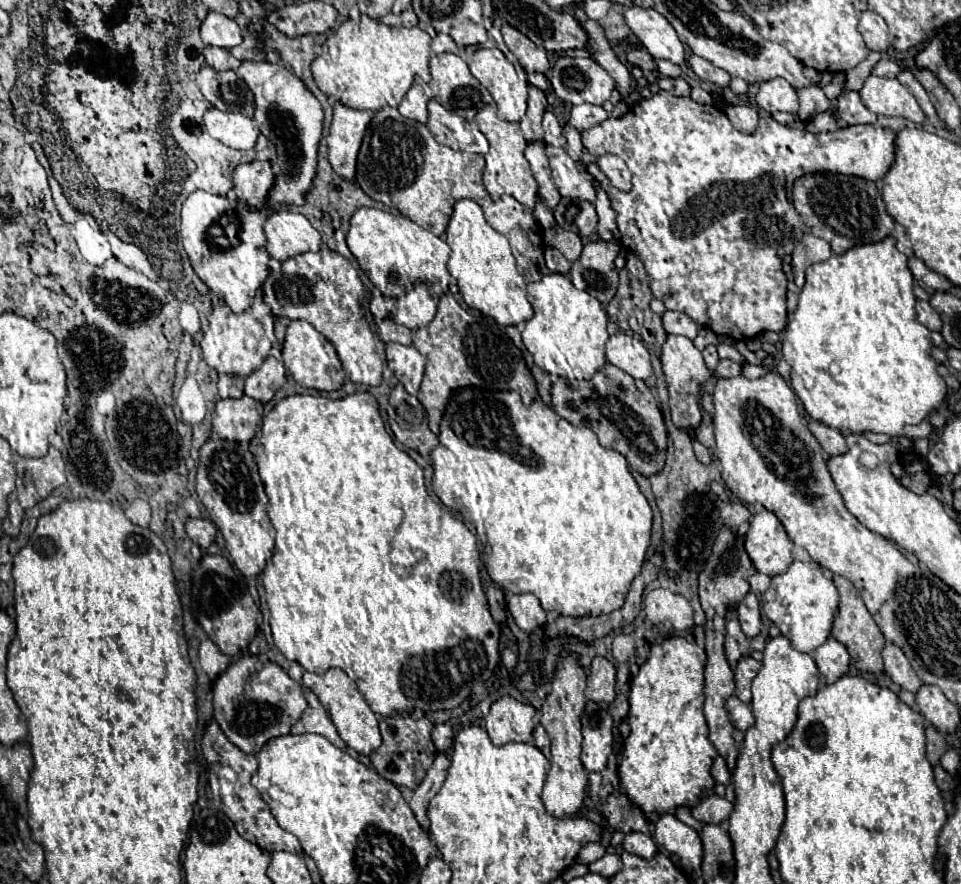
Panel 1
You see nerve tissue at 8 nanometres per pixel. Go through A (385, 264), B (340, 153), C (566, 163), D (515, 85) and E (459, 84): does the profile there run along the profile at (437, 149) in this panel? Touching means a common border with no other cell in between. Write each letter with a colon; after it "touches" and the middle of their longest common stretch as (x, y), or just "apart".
A: touches (414, 222)
B: touches (359, 147)
C: apart
D: apart
E: apart

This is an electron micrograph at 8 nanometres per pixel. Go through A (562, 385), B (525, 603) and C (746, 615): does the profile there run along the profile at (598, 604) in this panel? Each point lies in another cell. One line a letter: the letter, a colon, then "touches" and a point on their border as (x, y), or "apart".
A: touches (595, 435)
B: touches (533, 595)
C: apart

